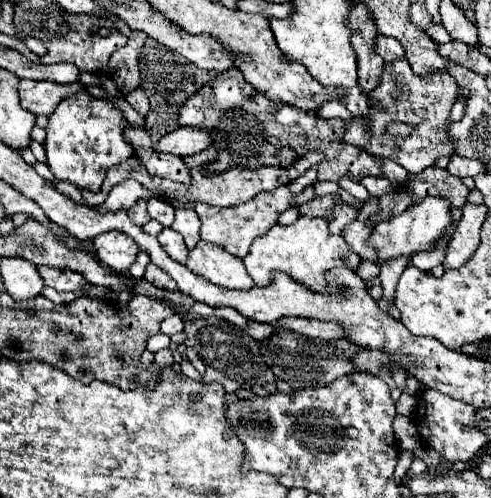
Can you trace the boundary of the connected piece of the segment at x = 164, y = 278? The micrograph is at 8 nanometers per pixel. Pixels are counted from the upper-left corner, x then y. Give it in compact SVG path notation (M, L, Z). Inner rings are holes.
M150 263L148 267L146 267L146 273L144 273L144 279L148 281L148 283L152 283L154 287L160 287L160 289L166 289L166 291L170 291L170 293L174 293L174 291L178 291L178 287L176 287L176 281L168 275L168 273L164 273L162 269L158 269L154 263Z

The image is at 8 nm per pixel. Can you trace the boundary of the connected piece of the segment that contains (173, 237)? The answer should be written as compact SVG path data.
M162 229L162 233L158 235L158 241L174 261L178 261L178 263L186 261L188 249L184 247L184 239L180 233L176 233L174 229Z

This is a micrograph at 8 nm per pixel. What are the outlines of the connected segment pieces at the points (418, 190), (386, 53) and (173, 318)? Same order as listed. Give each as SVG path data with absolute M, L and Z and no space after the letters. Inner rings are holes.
M428 167L416 175L408 177L408 185L414 193L414 203L420 203L424 197L448 197L452 207L466 205L468 187L454 175L450 175L444 169Z
M378 35L376 51L382 55L382 59L384 59L386 63L392 63L392 61L396 61L396 59L402 59L402 57L404 57L404 49L402 49L402 45L400 45L394 37Z
M170 315L170 317L164 319L162 325L160 325L160 333L166 333L166 335L182 333L182 329L184 329L184 323L182 323L182 319L180 319L178 315Z

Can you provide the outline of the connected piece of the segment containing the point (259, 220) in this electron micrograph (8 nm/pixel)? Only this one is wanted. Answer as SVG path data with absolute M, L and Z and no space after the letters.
M314 185L304 187L302 193L294 195L288 187L278 187L270 193L262 193L256 195L256 199L252 199L250 203L238 205L238 207L214 207L214 205L206 205L206 203L170 203L174 207L192 207L200 221L202 221L202 229L200 229L200 237L204 241L216 243L222 249L226 249L228 253L236 255L236 257L246 257L250 251L250 245L254 243L254 239L258 239L260 235L264 235L276 221L278 215L282 211L286 211L290 205L304 205L308 201L312 201L314 195Z

